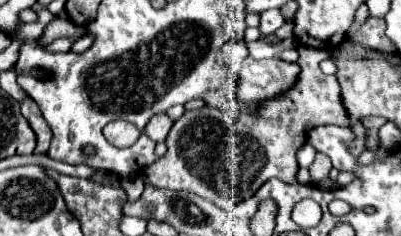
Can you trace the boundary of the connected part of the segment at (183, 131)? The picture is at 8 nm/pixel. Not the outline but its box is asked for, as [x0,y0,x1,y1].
[139,47,351,207]

